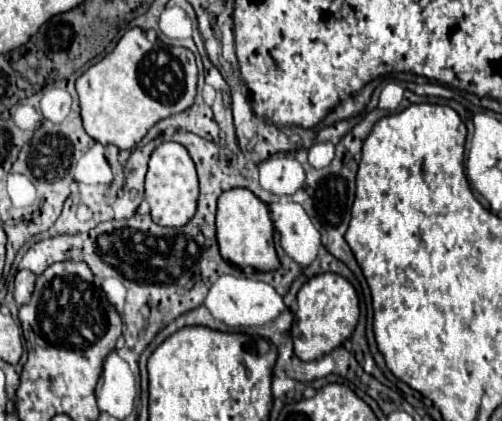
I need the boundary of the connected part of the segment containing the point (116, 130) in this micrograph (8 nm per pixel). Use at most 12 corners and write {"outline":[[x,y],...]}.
{"outline":[[141,28],[77,78],[85,132],[131,150],[187,110],[197,64]]}

